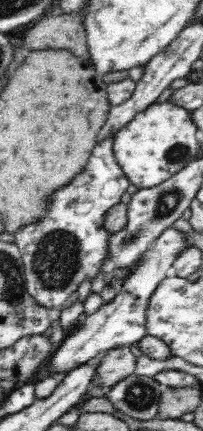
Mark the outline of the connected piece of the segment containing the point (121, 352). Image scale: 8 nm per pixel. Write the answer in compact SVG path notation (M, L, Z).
M118 346L110 349L96 361L99 363L95 369L93 384L102 388L111 388L134 374L137 359L131 354L129 346Z

